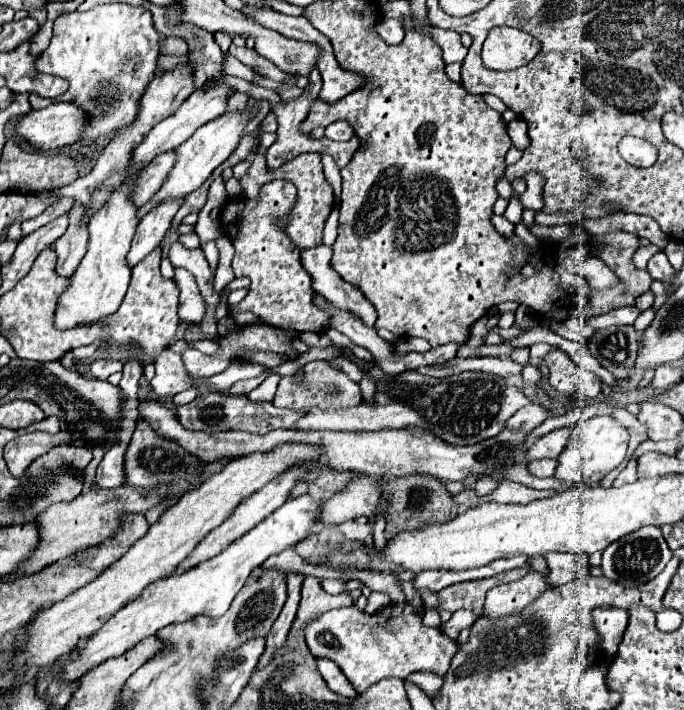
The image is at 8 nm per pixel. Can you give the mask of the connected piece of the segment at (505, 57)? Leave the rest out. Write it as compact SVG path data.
M493 28L483 44L483 64L491 70L513 70L529 64L541 44L517 28Z

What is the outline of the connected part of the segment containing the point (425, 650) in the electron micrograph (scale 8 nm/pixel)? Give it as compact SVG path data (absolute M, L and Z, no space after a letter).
M393 602L377 614L365 614L355 606L337 608L307 624L305 642L315 658L333 660L353 688L363 694L383 678L405 680L413 672L447 674L457 644L441 628L427 628L421 620L423 612L407 602Z

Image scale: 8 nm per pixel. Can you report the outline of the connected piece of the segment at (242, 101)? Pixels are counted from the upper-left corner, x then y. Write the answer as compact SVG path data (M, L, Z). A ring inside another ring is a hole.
M236 92L230 97L226 112L232 112L244 108L248 98L249 97L245 93Z

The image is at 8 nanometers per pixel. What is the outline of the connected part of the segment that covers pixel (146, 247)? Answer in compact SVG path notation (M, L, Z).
M177 198L177 202L163 202L163 206L157 206L151 214L147 214L147 218L143 218L143 222L139 222L135 238L131 242L131 250L127 254L129 268L139 264L149 252L153 252L163 242L163 236L179 206L181 198Z

